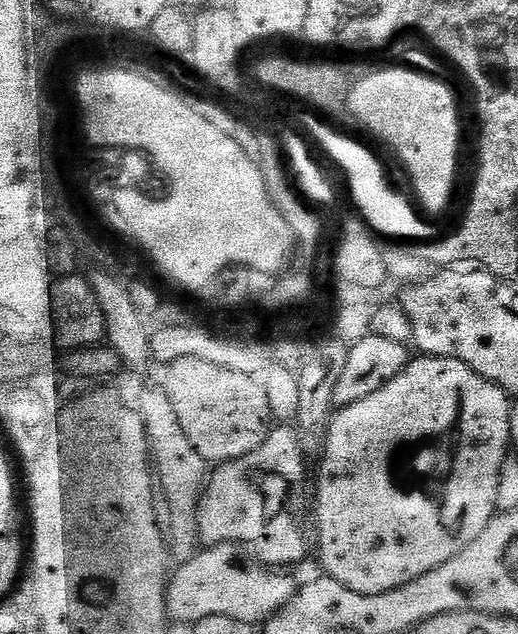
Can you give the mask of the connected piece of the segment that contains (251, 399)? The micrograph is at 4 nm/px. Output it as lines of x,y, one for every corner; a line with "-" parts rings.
184,357
169,364
164,388
176,411
179,423
191,441
193,449
211,464
228,463
231,459
239,459
252,453
266,440
272,430
272,416
268,405
268,393
265,382
261,378
244,373
236,373
232,369
222,369
220,365
212,365
209,361
200,361
196,357

